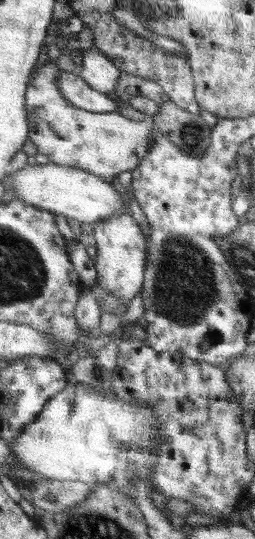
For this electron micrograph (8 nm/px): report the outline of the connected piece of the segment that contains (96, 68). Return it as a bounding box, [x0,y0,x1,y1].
[80,48,120,95]

